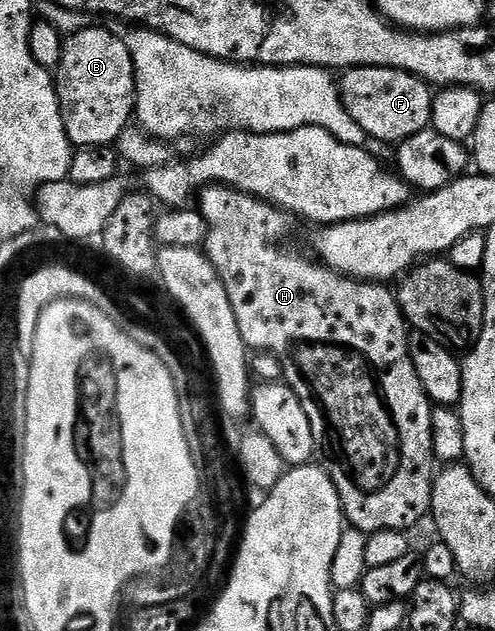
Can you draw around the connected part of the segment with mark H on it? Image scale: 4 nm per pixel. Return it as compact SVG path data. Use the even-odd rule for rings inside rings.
M214 185L206 187L200 192L199 200L201 199L201 205L199 205L200 215L207 225L207 233L205 234L205 242L203 244L203 252L206 258L209 259L211 265L216 269L218 277L221 279L223 285L226 287L227 297L230 298L231 309L234 310L235 320L238 321L239 333L242 334L242 339L245 342L247 348L252 349L254 352L269 352L278 359L281 363L281 375L284 382L289 384L290 389L295 393L295 397L299 397L299 401L303 405L303 413L307 413L307 421L311 421L311 433L315 437L315 452L318 456L325 455L323 460L323 466L326 473L331 477L331 481L335 485L335 489L339 493L341 498L341 510L345 512L345 518L348 526L357 527L361 531L366 533L372 533L375 531L404 531L408 532L409 527L413 527L421 518L430 514L433 505L433 480L435 478L435 460L433 457L433 438L431 437L431 417L433 416L434 404L429 402L427 393L423 389L423 385L419 381L419 377L415 373L415 365L411 361L411 353L409 352L409 336L411 334L411 328L406 320L405 314L401 312L401 304L397 302L397 296L392 290L388 291L388 286L382 285L377 281L362 281L360 279L350 279L347 275L341 275L337 271L333 271L330 267L326 267L324 263L320 261L314 261L312 258L304 259L301 255L296 255L293 251L280 251L277 246L284 241L289 235L289 222L291 222L291 216L289 212L281 210L279 207L274 207L272 203L265 203L261 199L257 199L253 195L248 195L242 191L235 190L234 187L222 187L220 185Z

